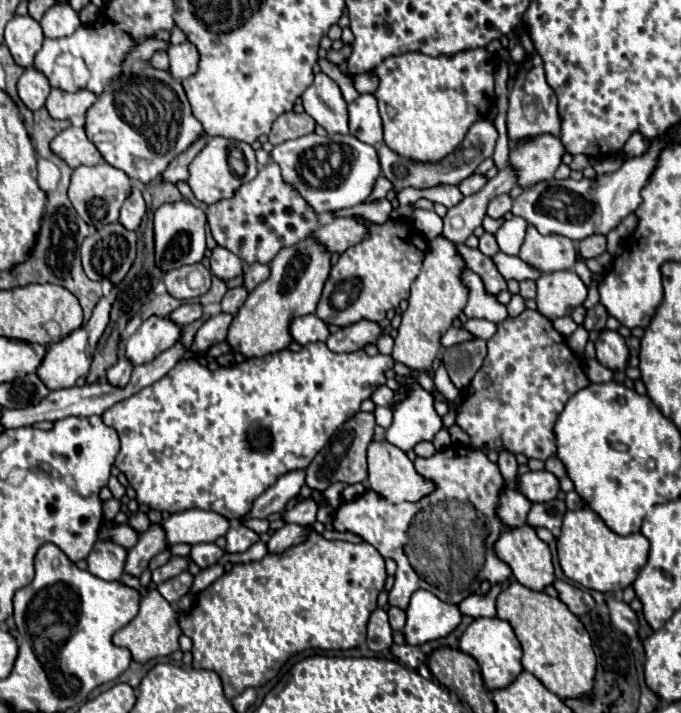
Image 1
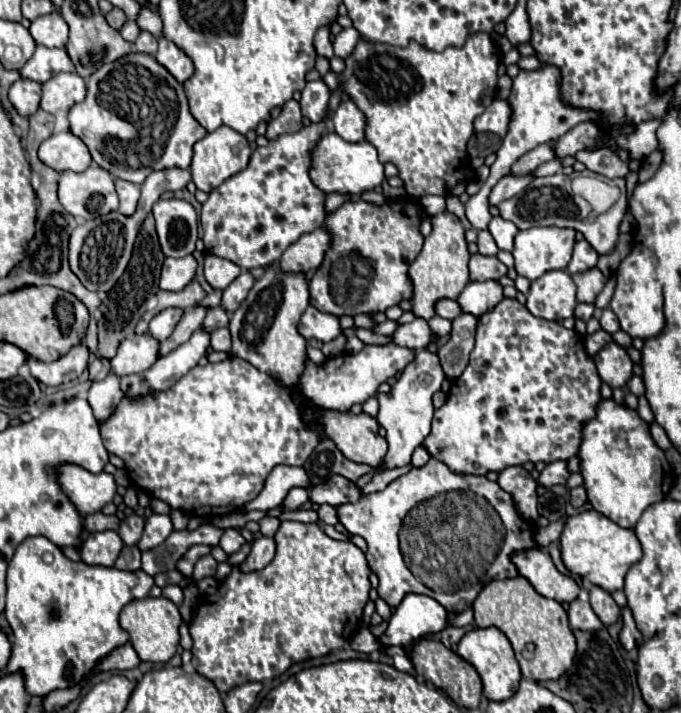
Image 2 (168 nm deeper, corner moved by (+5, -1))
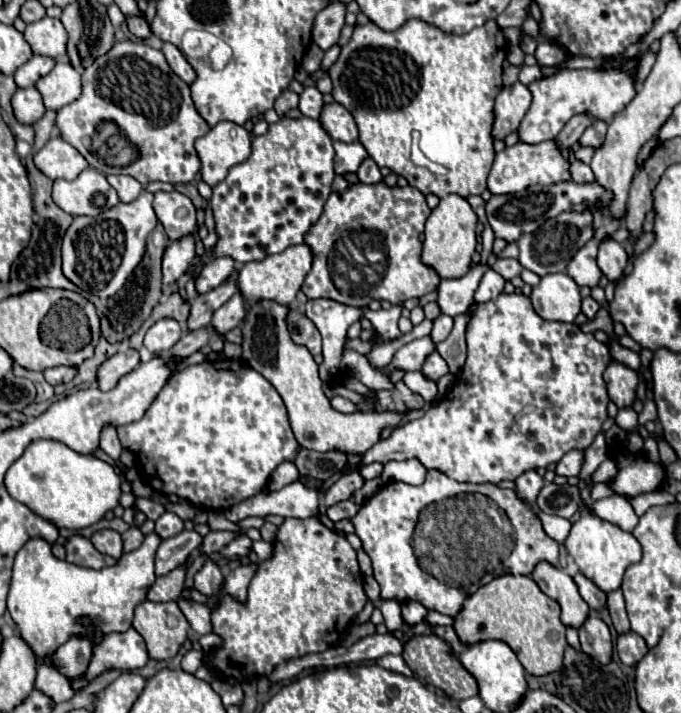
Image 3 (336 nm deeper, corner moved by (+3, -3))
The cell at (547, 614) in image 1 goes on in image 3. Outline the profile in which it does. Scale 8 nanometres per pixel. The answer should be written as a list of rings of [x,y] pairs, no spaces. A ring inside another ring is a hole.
[[[502,575],[492,579],[490,583],[482,585],[474,595],[470,595],[464,603],[464,607],[454,617],[454,631],[464,647],[470,647],[474,643],[486,641],[486,639],[498,639],[510,645],[510,649],[516,653],[518,661],[530,675],[548,675],[552,671],[560,669],[560,663],[564,659],[566,649],[566,627],[560,621],[560,605],[546,597],[540,587],[534,583],[532,577],[522,575]]]

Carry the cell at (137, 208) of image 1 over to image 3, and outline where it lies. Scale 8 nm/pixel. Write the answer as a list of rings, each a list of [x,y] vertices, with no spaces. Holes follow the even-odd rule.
[[[108,175],[106,179],[116,189],[122,203],[130,203],[142,193],[142,185],[130,175]]]

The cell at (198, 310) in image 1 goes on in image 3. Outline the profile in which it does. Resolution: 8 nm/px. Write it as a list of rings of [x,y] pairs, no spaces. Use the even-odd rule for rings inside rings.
[[[162,319],[146,331],[144,347],[152,355],[158,355],[158,353],[168,351],[168,347],[172,347],[180,339],[180,335],[182,335],[182,329],[174,319]]]

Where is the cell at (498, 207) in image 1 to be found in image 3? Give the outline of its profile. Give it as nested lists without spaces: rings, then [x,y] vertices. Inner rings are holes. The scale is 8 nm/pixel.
[[[518,141],[512,147],[506,147],[496,155],[492,171],[488,175],[488,191],[494,195],[502,193],[518,193],[530,185],[554,185],[560,181],[572,181],[570,177],[570,161],[564,159],[562,151],[558,149],[556,141],[542,141],[536,145]]]

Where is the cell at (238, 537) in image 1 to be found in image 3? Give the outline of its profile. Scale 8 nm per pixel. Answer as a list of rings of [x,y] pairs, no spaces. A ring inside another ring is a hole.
[[[242,535],[242,537],[234,539],[230,545],[226,545],[220,553],[222,553],[226,559],[232,559],[232,557],[244,557],[244,555],[248,555],[250,551],[252,551],[252,541],[250,541],[246,535]]]

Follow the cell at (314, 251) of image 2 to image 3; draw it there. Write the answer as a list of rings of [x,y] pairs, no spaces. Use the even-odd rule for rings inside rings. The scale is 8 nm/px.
[[[292,245],[282,253],[268,255],[262,261],[248,261],[240,269],[238,289],[248,303],[276,301],[280,305],[292,305],[310,267],[312,267],[312,251],[308,251],[308,247],[304,247],[304,245]]]

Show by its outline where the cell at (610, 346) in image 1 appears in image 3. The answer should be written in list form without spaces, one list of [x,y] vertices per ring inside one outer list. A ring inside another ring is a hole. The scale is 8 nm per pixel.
[[[612,361],[608,369],[604,371],[604,381],[608,385],[608,397],[618,407],[632,407],[636,401],[636,385],[638,385],[638,373],[630,367]]]

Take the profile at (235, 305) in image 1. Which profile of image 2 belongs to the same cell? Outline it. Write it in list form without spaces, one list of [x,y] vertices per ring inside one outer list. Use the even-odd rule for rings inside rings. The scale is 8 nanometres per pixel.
[[[220,305],[218,307],[210,307],[202,327],[206,331],[214,331],[214,329],[220,329],[220,327],[226,327],[226,325],[228,325],[228,313]]]

